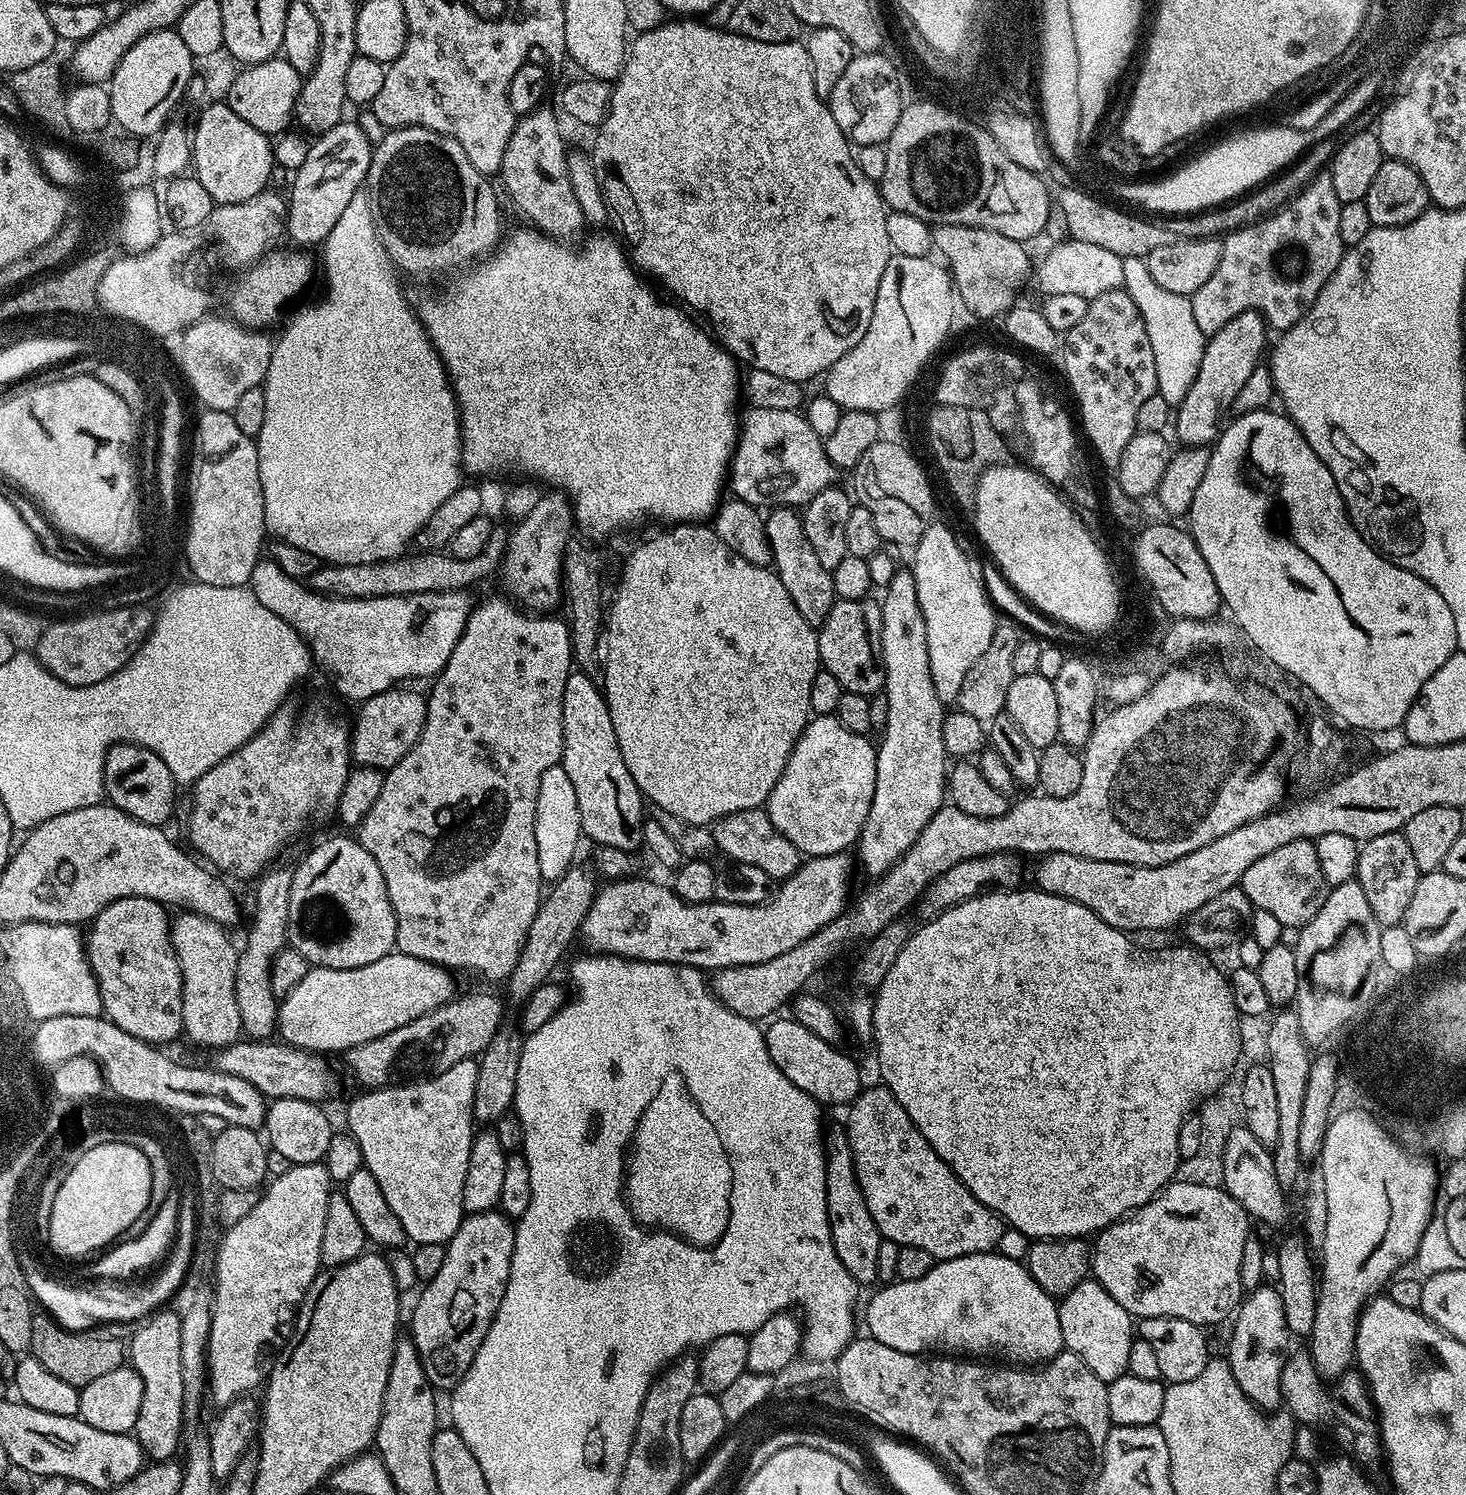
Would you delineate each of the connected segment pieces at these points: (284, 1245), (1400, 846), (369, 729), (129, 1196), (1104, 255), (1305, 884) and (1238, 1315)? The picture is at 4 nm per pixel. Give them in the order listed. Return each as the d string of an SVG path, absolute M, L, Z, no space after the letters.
M322 1162L293 1164L286 1174L275 1177L271 1183L261 1191L260 1201L250 1214L224 1232L224 1241L216 1252L216 1288L211 1289L212 1321L207 1349L206 1388L210 1394L212 1391L212 1400L217 1406L247 1397L251 1388L259 1389L265 1383L266 1361L292 1339L300 1303L314 1278L322 1271L320 1255L322 1233L326 1231L326 1206L334 1191L334 1181L326 1166Z
M1400 832L1378 834L1378 838L1370 838L1360 844L1355 879L1365 891L1374 918L1382 926L1403 925L1410 898L1414 898L1414 886L1418 886L1421 875L1418 862L1414 862L1414 854L1410 854L1410 846Z
M397 686L359 705L356 725L350 728L352 737L352 758L361 768L393 768L399 760L418 742L426 722L428 701L423 695L411 692L411 687Z
M109 1138L102 1146L87 1150L58 1188L47 1243L60 1256L91 1257L119 1241L127 1227L148 1212L150 1200L151 1164L147 1157L123 1139Z
M1068 238L1063 242L1051 245L1041 264L1036 268L1038 284L1043 295L1047 297L1054 294L1075 294L1088 299L1099 294L1108 293L1112 289L1123 287L1125 280L1124 259L1102 246L1091 245L1090 242L1082 242Z
M1295 840L1258 858L1246 870L1238 886L1255 909L1266 910L1288 930L1298 930L1310 923L1329 893L1318 863L1316 845L1310 840Z
M1261 1286L1251 1289L1241 1299L1231 1324L1232 1333L1228 1336L1226 1359L1234 1374L1234 1382L1238 1382L1242 1394L1246 1394L1248 1401L1255 1404L1257 1408L1279 1409L1282 1404L1280 1398L1282 1370L1286 1353L1289 1351L1288 1340L1290 1341L1279 1287Z

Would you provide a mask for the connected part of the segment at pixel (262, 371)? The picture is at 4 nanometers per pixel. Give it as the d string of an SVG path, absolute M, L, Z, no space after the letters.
M221 317L209 324L201 324L188 333L188 339L184 341L183 362L188 371L187 387L192 387L192 392L204 403L205 409L214 412L231 412L234 406L238 406L238 398L246 394L246 390L254 390L263 385L266 378L266 370L270 366L272 357L273 337L263 336L260 330L249 330L242 324L236 323L231 318Z

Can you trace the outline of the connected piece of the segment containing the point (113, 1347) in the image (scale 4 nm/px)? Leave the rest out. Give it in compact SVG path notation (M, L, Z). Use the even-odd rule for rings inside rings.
M49 1314L33 1315L33 1328L30 1330L32 1343L30 1355L50 1374L62 1378L62 1382L70 1382L70 1386L81 1389L90 1382L102 1378L112 1371L125 1367L128 1360L128 1346L132 1338L133 1329L127 1324L97 1324L95 1328L72 1332L63 1328L59 1322Z

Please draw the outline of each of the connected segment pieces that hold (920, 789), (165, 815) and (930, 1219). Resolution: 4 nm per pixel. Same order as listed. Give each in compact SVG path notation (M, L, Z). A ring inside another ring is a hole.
M897 570L883 589L884 600L879 601L882 610L882 658L884 659L884 687L886 718L882 725L884 737L878 740L876 750L876 781L874 798L870 802L870 814L860 831L860 838L854 845L854 856L872 878L879 878L891 870L910 850L910 846L922 834L926 822L946 800L946 753L942 742L942 726L946 705L934 690L934 678L930 674L930 654L926 642L926 622L922 618L922 606L918 602L916 580L911 571Z
M126 743L112 744L108 748L104 759L104 788L107 799L116 808L156 827L167 825L174 808L175 790L178 790L169 767L153 751Z
M865 1087L852 1101L847 1112L846 1131L858 1186L866 1198L866 1206L870 1206L870 1218L874 1218L874 1226L878 1226L883 1239L892 1240L901 1246L919 1246L922 1250L930 1250L937 1262L979 1252L991 1252L997 1247L1006 1229L1000 1215L978 1202L978 1198L974 1198L974 1194L970 1194L970 1190L966 1190L964 1183L956 1177L954 1170L950 1170L950 1166L946 1166L946 1162L938 1158L930 1142L922 1138L910 1114L902 1110L898 1098L894 1098L889 1088Z

